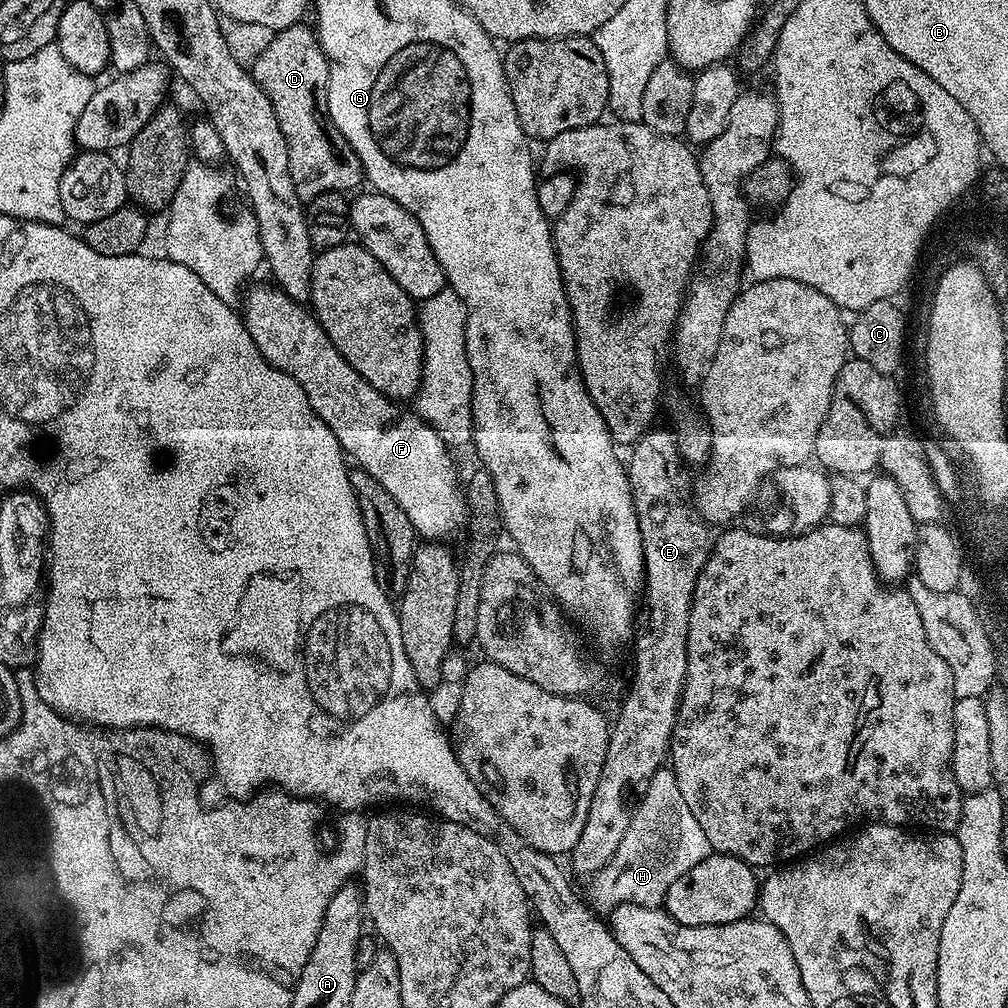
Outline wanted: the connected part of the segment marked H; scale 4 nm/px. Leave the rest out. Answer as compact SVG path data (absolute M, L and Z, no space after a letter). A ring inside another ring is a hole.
M661 766L657 769L643 785L642 792L644 797L631 813L629 828L611 863L587 881L586 900L597 913L611 913L617 904L663 905L666 890L670 890L672 883L686 874L686 870L713 855L702 826L698 826L686 802L682 802L682 794L671 767ZM667 844L672 845L665 850L664 856L660 856L660 851Z

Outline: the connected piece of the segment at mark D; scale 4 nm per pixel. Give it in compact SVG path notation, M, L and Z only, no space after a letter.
M299 22L288 29L277 31L273 41L261 50L257 60L250 65L250 74L274 106L274 114L282 126L288 147L288 170L294 178L294 186L301 201L307 202L323 192L358 187L364 180L364 167L358 154L354 154L350 142L346 142L334 122L328 119L328 59L324 57L315 31L305 24Z

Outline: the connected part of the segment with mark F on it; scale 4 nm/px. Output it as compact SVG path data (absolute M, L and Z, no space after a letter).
M260 284L257 288L250 289L245 296L243 293L242 304L243 300L244 325L246 330L250 330L250 338L254 338L254 346L258 346L266 362L290 374L290 378L294 378L294 382L302 386L314 414L318 414L318 418L322 418L322 422L330 426L334 438L338 438L340 447L344 449L345 457L352 459L353 456L356 459L355 467L370 474L370 478L374 478L374 482L378 482L382 490L386 490L386 494L390 494L390 498L394 498L394 502L398 502L398 506L406 510L406 518L410 518L417 537L428 542L451 541L451 536L469 523L469 514L462 476L460 480L460 472L452 461L453 453L444 443L443 437L419 416L407 416L406 413L399 412L396 409L399 407L393 401L374 390L370 382L366 382L352 369L350 362L340 357L334 342L330 342L330 338L311 311L291 300L281 288L267 288L266 285Z

